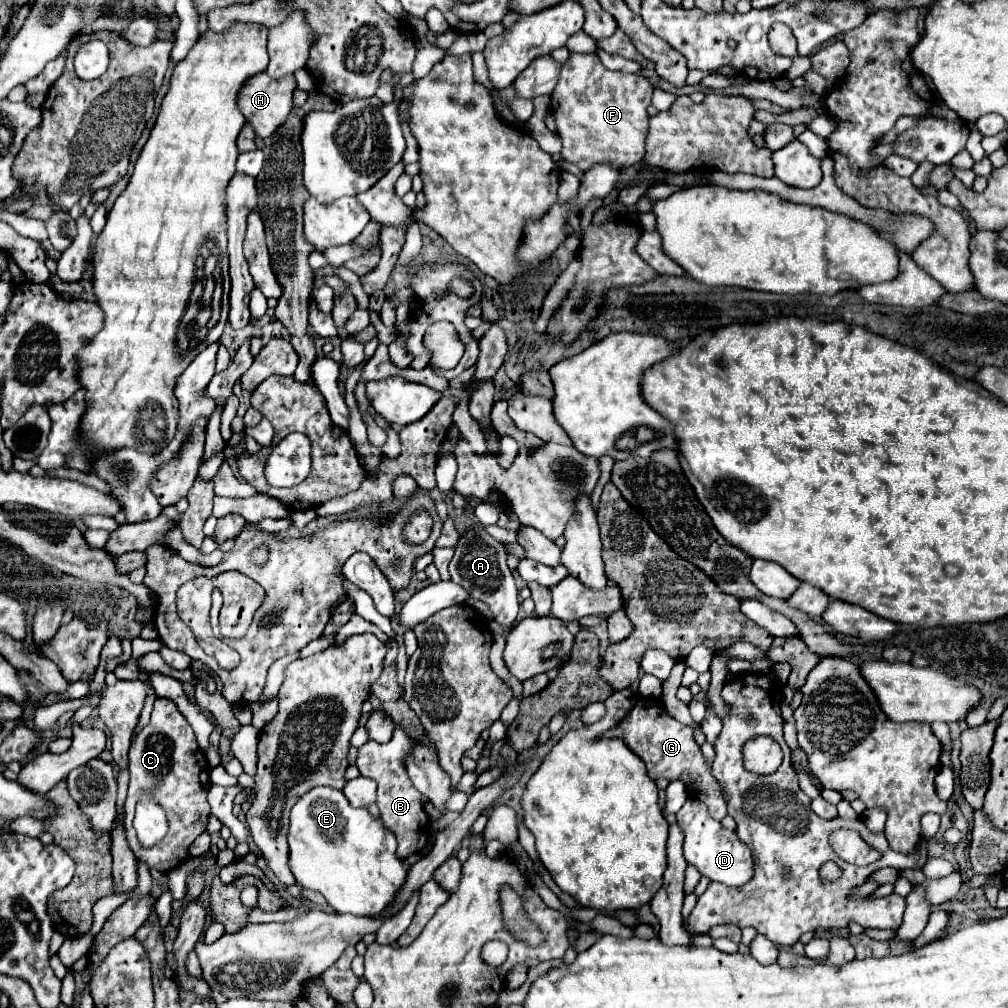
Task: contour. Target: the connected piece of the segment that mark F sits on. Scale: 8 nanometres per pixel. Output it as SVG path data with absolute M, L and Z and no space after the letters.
M570 53L560 69L558 85L552 91L552 115L562 139L562 157L582 171L606 163L616 169L640 165L648 135L648 105L652 83L638 73L608 71L598 55Z

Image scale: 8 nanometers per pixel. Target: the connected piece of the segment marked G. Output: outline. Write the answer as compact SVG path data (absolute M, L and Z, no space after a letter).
M638 701L630 709L630 713L624 717L624 723L606 731L602 737L604 739L622 739L646 763L646 771L648 771L650 779L656 779L656 777L666 777L668 781L682 779L684 785L688 787L688 795L704 801L708 805L708 811L712 817L716 817L720 821L728 815L722 789L720 789L716 777L710 773L710 763L704 759L698 743L694 741L694 729L672 719L660 703L646 707L642 701Z

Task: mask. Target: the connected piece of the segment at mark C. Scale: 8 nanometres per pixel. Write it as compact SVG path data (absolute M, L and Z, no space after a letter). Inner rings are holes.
M158 697L154 701L150 723L134 737L130 745L128 761L130 761L130 787L128 787L126 817L124 817L128 845L132 853L138 859L142 859L148 867L156 867L158 871L168 873L190 857L188 847L200 833L206 831L206 823L210 815L210 805L206 801L206 793L210 789L210 779L208 779L210 767L208 767L206 755L198 747L192 727L184 719L184 715L176 709L176 705L170 699ZM144 791L152 793L154 801L166 811L166 819L168 819L166 837L150 849L138 843L136 831L132 827L136 801Z

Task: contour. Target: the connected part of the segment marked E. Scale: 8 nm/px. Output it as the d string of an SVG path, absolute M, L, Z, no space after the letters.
M330 787L312 789L312 797L300 797L290 813L290 869L296 877L296 883L306 889L322 893L328 905L336 913L352 913L360 917L378 917L394 903L396 893L406 881L408 869L420 859L420 855L410 855L400 859L396 855L396 837L388 827L368 813L368 809L354 809L342 791Z

